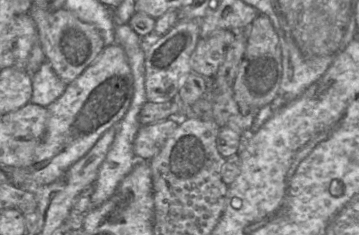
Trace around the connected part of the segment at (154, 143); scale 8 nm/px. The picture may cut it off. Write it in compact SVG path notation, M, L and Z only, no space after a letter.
M170 117L163 121L141 125L133 144L134 153L139 161L149 161L156 156L178 123L179 119Z

